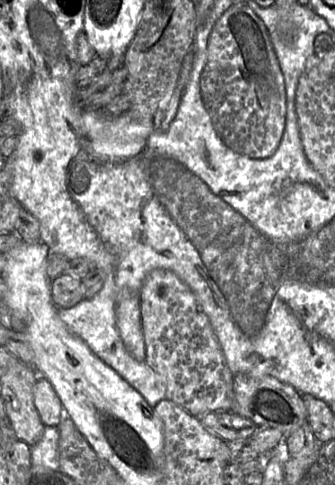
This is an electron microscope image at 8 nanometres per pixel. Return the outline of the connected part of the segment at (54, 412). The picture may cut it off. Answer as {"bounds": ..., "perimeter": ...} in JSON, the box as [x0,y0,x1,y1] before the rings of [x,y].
{"bounds":[34,377,64,426],"perimeter":[[[39,377],[35,383],[34,404],[45,426],[59,426],[64,407],[50,381],[45,377]]]}

